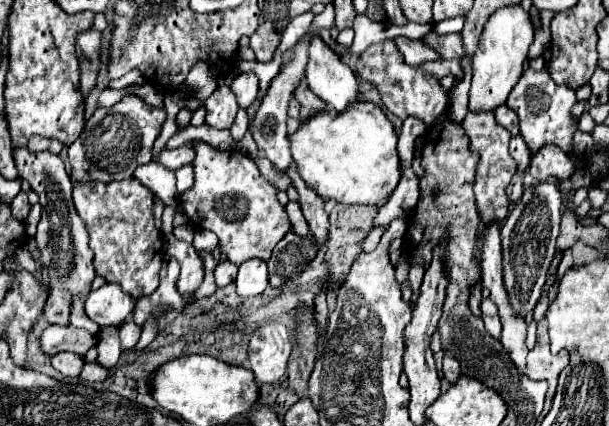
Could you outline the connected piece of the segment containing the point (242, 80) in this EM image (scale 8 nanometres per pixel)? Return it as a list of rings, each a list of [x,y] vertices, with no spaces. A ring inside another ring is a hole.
[[[243,72],[235,78],[235,82],[231,84],[231,90],[237,98],[237,104],[241,110],[247,110],[255,98],[257,98],[257,92],[259,92],[259,80],[253,72]]]

